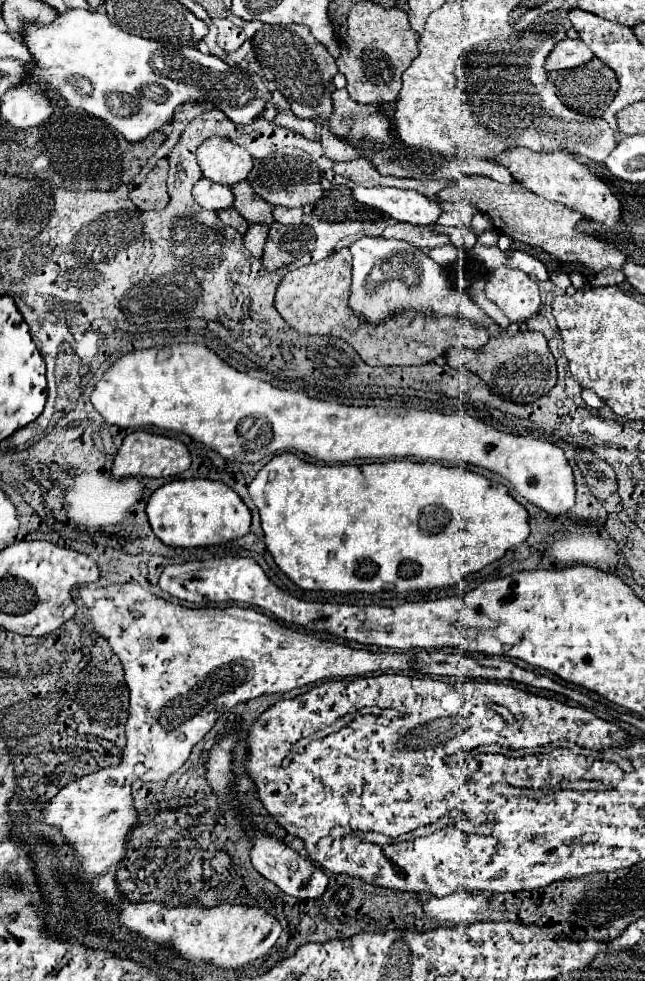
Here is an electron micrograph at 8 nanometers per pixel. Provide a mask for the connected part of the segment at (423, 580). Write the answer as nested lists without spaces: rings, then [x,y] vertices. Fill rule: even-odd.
[[[293,453],[275,455],[249,485],[249,495],[259,509],[261,527],[265,533],[267,549],[271,551],[277,567],[301,589],[329,591],[329,593],[379,593],[379,591],[425,591],[457,583],[461,577],[481,571],[489,563],[501,559],[511,547],[523,543],[529,535],[527,511],[517,503],[505,485],[495,485],[479,473],[457,465],[417,463],[417,461],[387,461],[387,463],[363,463],[363,465],[313,465],[299,459]]]

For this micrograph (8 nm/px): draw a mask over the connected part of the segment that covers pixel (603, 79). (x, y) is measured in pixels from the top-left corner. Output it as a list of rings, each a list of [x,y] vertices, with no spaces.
[[[591,59],[589,63],[585,63],[577,69],[549,73],[549,81],[555,85],[555,91],[557,91],[557,97],[561,99],[561,103],[565,103],[569,109],[589,115],[589,117],[601,117],[619,89],[615,73],[599,59]]]

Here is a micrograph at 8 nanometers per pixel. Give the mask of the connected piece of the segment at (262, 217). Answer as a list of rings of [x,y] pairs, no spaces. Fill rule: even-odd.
[[[247,181],[233,185],[233,195],[235,195],[233,207],[243,215],[245,221],[265,223],[265,225],[271,225],[275,221],[271,213],[273,207],[267,201],[263,201],[261,197],[257,197]]]

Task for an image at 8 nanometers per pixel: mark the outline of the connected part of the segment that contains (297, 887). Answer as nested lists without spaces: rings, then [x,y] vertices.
[[[255,833],[253,837],[255,837],[255,845],[253,845],[253,851],[251,851],[251,863],[265,879],[273,881],[283,893],[293,895],[293,897],[317,899],[317,897],[323,895],[329,879],[327,879],[327,875],[323,873],[323,869],[319,865],[303,859],[297,851],[285,847],[275,837],[261,835],[261,833]]]

